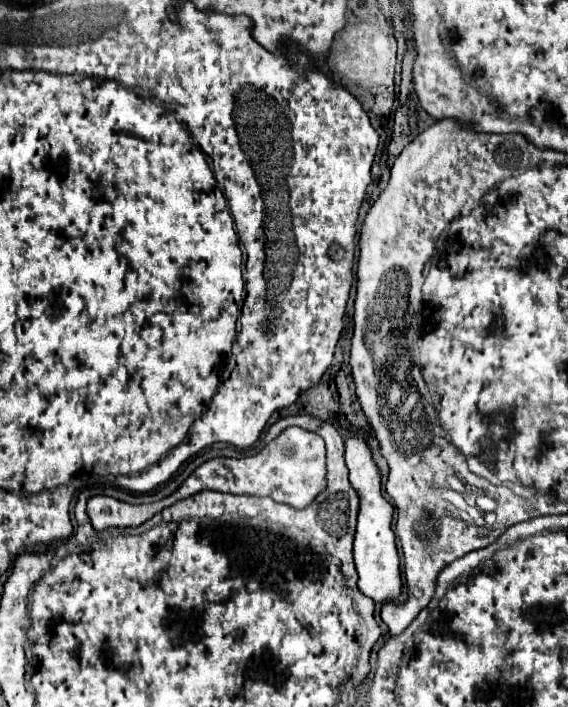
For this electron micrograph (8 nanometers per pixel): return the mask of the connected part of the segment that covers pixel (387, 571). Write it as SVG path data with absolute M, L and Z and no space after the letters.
M362 438L346 440L346 466L350 470L350 484L358 492L358 526L354 538L354 562L358 570L358 588L362 594L370 596L376 604L384 604L392 598L398 598L402 592L400 580L400 560L394 544L392 532L392 506L382 496L380 490L380 472L372 460L370 448Z

